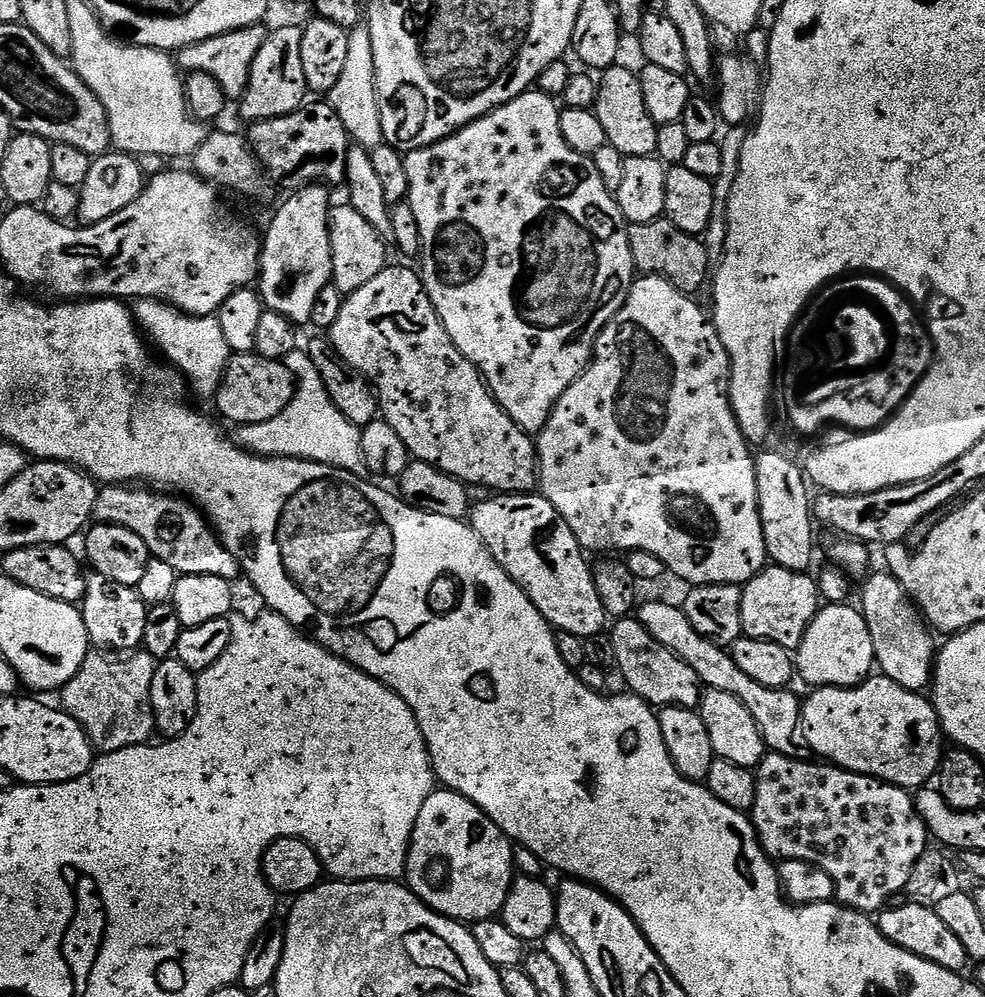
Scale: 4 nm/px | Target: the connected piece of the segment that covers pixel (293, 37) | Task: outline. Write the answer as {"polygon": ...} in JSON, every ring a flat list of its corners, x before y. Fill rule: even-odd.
{"polygon":[[303,27,269,31,258,58,254,60,248,90,238,104,248,122,282,118,305,107,310,93,306,82,306,66,302,64,303,37]]}

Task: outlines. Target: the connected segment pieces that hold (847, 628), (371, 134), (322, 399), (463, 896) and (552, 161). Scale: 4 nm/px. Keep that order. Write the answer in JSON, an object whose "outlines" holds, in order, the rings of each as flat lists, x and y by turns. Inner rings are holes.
{"outlines":[[[828,602,817,612,800,647,794,652,794,668,806,683,818,688,854,688,873,675,876,664,874,638,863,611,848,602]],[[364,24,354,26,348,33,350,38,349,57,346,58,346,67,342,72,342,78,338,80,338,85,334,86,334,90,327,93,326,102,331,105,336,113,342,118,347,127,349,135,356,139,364,146,369,148,377,148,382,146,386,140,386,130,382,128,382,116,380,114,380,104,378,102,378,81,376,79,376,63,373,56,373,40,371,29]],[[308,362,304,377,298,380,298,387,292,401,273,420,246,424,239,429,239,447,256,456,285,456,295,460,309,460,319,464,329,464,347,472,363,473,368,466,362,446,362,432,340,413,326,390,320,369]],[[451,790,434,791,430,798,426,798,412,831,412,842,408,846,407,887,422,903,449,920,475,922,499,917,514,879,513,847,508,835,472,800]],[[529,90,478,118,473,124,459,128,453,136,447,136,437,144,425,148,413,148,403,157,405,173,409,178,406,202,412,206,412,218,420,229,420,239,426,252,428,248,423,275,436,312,444,322,444,329,452,335,452,341,459,346,460,353,479,368,480,375,484,377,496,401,506,410,506,414,510,414,510,418,514,418,516,425,529,434,538,434,546,427,552,409,564,391,588,369,594,359,594,341,607,326,609,318,615,316,626,303,628,291,638,276,630,250,628,219,622,214,615,195,604,184,595,159,580,153,583,148,589,148,595,153,609,144,606,130,602,128,602,122,595,111,565,107,560,116,559,107,561,105,545,92]]]}

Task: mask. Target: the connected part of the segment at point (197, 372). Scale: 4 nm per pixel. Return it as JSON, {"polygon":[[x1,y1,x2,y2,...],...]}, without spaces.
{"polygon":[[140,300,134,308,134,315,139,325,157,346,168,355,167,363,180,369,188,381,191,391,200,396,215,397,228,362,234,353,219,319,215,315,192,316,183,312,175,304,166,304,162,300]]}

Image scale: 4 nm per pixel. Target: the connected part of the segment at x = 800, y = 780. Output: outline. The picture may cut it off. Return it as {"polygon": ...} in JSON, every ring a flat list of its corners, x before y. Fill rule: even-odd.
{"polygon":[[769,751,764,755,754,769,756,773,756,797,750,813,750,823,756,827,756,837,759,838,760,845,764,847,765,854,773,861,801,860,802,862,810,862,814,866,826,870,826,874,830,874,830,878,836,884,835,899,844,907,857,908,859,912,865,914,879,913,891,901,888,900,891,896,901,895,905,891,907,883,910,882,911,872,915,870,915,863,918,862,923,852,930,845,929,830,924,825,923,818,918,814,916,801,909,789,900,788,897,784,886,784,872,776,848,772,845,768,838,768,831,762,815,763,811,764,808,758,787,756,781,752]]}

